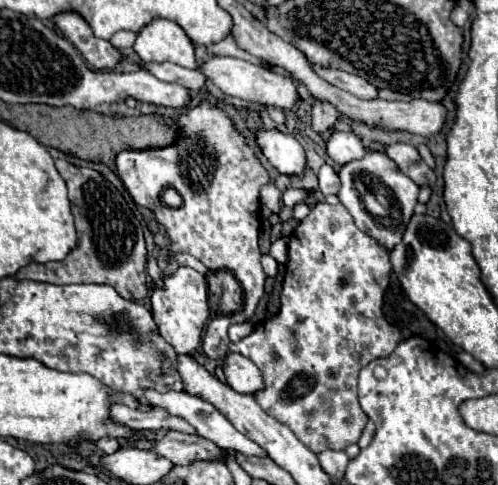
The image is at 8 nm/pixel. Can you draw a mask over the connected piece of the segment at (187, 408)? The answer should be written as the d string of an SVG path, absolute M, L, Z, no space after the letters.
M146 390L146 392L144 392L144 398L146 398L152 406L162 406L162 408L166 408L170 414L182 416L188 424L192 424L192 426L196 428L198 436L202 436L202 438L214 442L214 444L220 446L220 448L234 448L236 452L246 454L246 456L266 456L266 452L262 452L262 448L258 448L258 444L254 444L250 438L242 436L242 434L230 424L230 420L228 420L222 412L218 412L218 410L216 410L210 402L206 402L206 400L200 400L200 398L196 398L196 396L188 394L188 392L166 392L166 394L160 394L160 392L154 392L154 390Z

